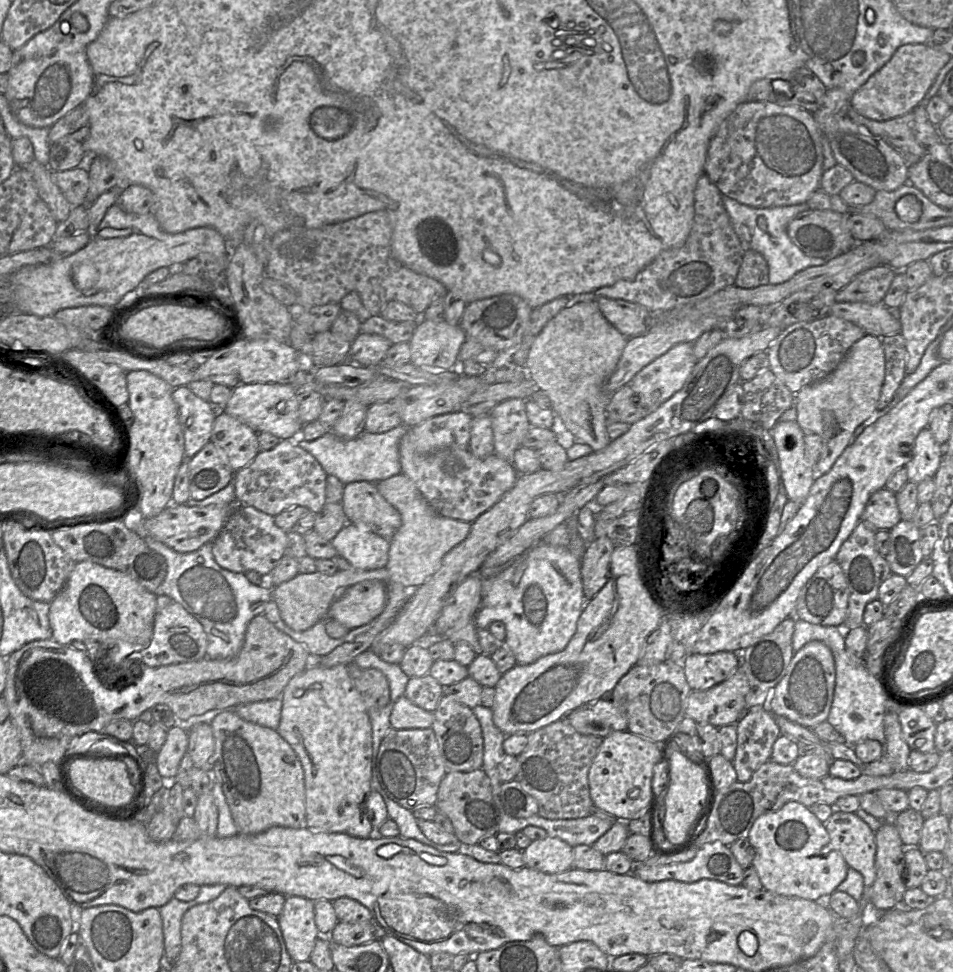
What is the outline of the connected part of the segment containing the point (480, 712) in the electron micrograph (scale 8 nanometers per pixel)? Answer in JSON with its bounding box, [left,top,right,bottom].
[472,705,507,785]

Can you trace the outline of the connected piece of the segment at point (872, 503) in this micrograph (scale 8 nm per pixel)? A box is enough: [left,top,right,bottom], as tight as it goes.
[861,488,901,531]

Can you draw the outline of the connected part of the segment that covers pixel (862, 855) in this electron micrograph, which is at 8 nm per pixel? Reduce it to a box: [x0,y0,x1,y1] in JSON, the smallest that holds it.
[824,811,886,927]

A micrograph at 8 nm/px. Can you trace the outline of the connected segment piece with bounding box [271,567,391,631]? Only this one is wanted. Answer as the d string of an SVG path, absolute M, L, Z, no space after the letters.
M385 567L374 570L338 570L333 575L318 571L309 574L298 573L294 578L272 587L271 599L277 604L280 616L289 628L294 631L305 631L327 618L330 605L347 588L364 580L378 580L385 585L391 579Z

